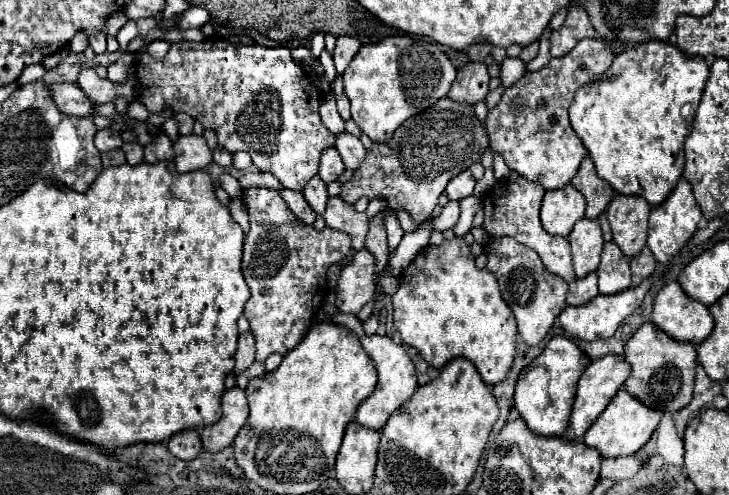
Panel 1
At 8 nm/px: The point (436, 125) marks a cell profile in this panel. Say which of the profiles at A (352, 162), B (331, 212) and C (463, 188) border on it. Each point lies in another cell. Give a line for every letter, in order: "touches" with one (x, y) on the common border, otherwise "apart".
A: touches (361, 162)
B: touches (345, 200)
C: touches (453, 177)

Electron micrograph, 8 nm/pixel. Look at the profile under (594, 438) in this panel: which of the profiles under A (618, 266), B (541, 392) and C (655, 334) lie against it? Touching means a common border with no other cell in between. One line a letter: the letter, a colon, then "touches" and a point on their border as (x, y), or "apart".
A: apart
B: apart
C: touches (640, 401)

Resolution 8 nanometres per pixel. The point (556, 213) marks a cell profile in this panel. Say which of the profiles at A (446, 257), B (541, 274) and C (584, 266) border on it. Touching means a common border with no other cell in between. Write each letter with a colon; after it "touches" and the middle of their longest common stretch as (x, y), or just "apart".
A: apart
B: apart
C: touches (574, 225)

